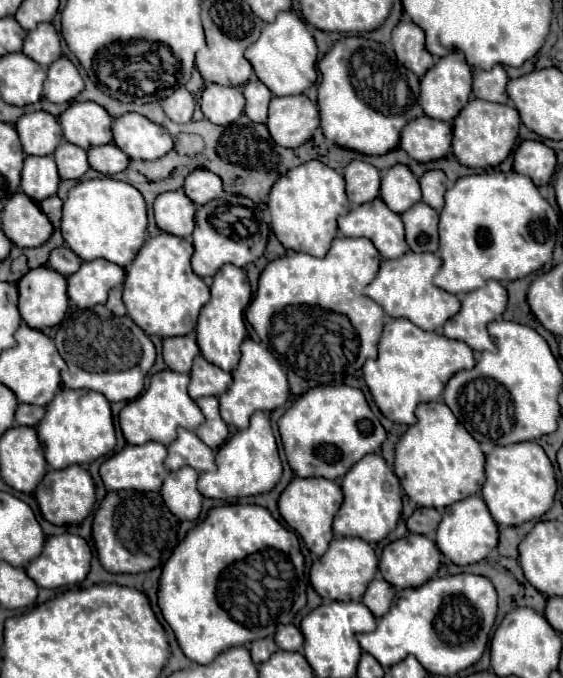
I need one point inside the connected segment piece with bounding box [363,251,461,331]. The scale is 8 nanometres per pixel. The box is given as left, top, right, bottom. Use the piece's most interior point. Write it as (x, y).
(404, 287)

